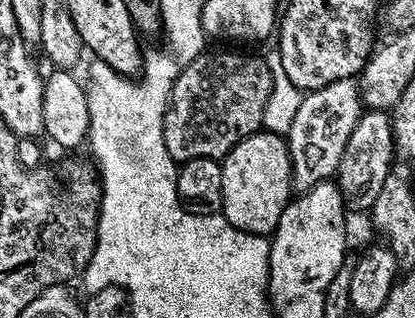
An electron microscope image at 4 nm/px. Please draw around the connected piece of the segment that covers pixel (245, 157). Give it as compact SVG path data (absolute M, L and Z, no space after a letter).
M265 130L256 131L248 138L241 140L227 156L222 157L220 163L222 165L221 215L225 216L228 222L232 222L232 226L240 230L257 236L269 237L274 227L280 222L280 214L284 214L286 205L290 203L294 187L292 162L285 135Z

